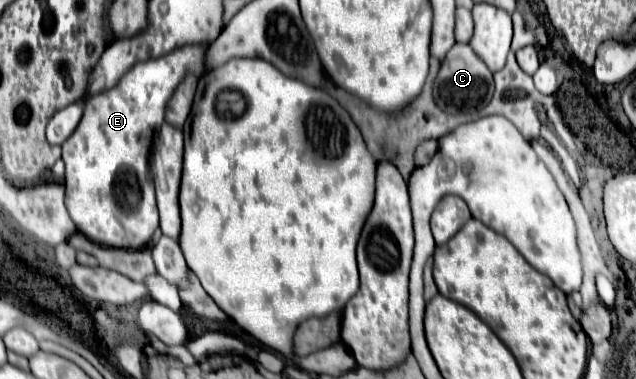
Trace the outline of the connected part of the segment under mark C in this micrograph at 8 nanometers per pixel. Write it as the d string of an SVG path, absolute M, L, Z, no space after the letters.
M455 43L455 47L451 47L447 57L443 59L439 75L433 85L433 97L437 105L447 113L477 115L491 101L493 91L495 91L493 73L483 63L483 59L467 43Z

